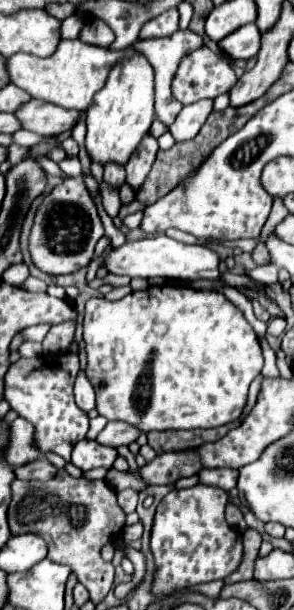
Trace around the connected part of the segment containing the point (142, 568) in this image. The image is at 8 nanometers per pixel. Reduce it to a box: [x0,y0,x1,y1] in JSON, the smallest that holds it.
[126,550,146,584]

